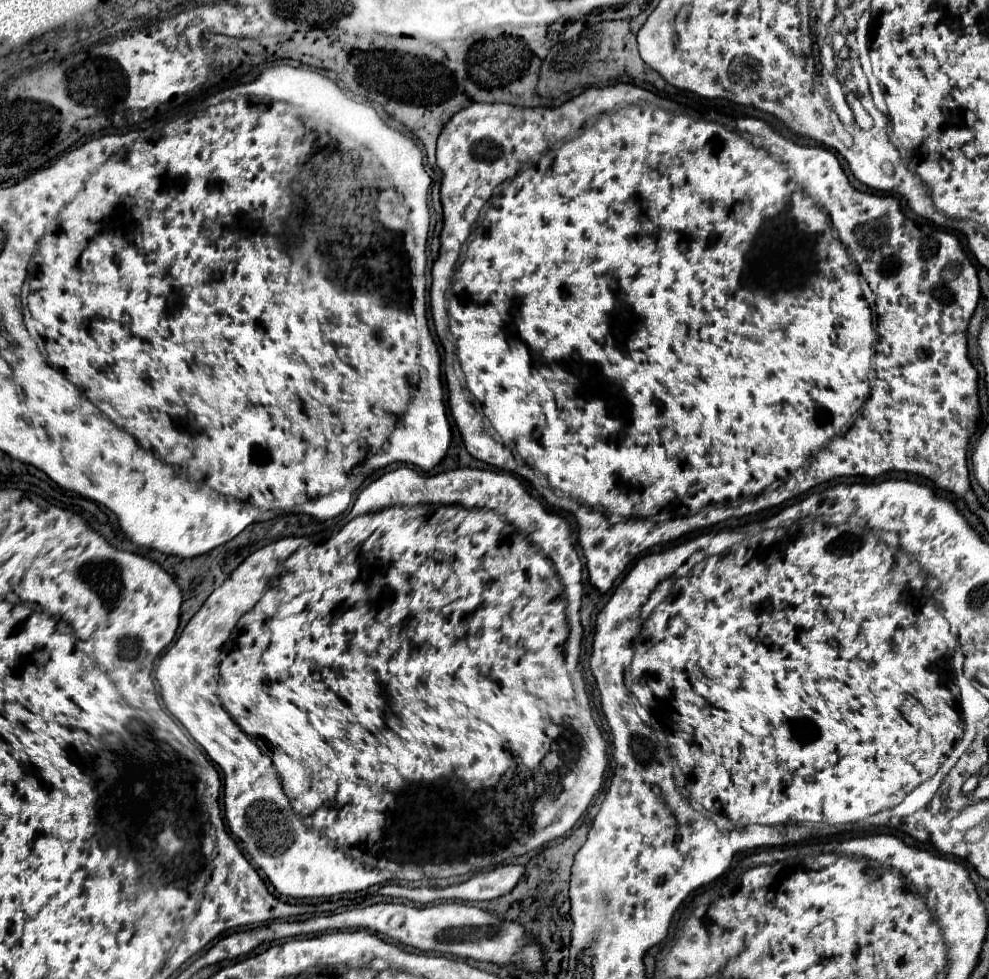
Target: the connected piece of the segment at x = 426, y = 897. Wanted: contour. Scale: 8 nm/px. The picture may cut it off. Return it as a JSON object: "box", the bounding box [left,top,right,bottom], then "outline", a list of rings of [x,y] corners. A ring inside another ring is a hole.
{"box":[389,864,523,902],"outline":[[[501,864],[487,872],[477,872],[467,882],[449,888],[405,888],[389,884],[389,896],[407,898],[411,902],[437,902],[437,900],[493,900],[513,890],[513,886],[523,876],[523,866],[519,864]]]}

